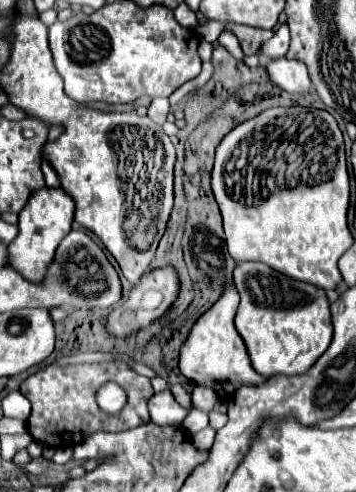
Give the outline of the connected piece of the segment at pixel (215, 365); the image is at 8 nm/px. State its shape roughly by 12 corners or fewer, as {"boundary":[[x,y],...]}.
{"boundary":[[231,282],[179,352],[187,380],[231,400],[265,382],[233,326]]}

